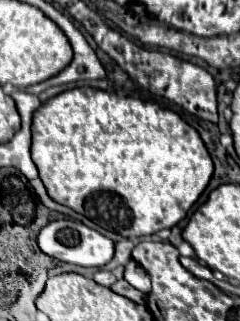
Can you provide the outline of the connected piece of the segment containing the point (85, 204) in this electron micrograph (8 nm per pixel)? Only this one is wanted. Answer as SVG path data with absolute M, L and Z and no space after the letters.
M72 88L46 100L32 116L30 154L52 200L124 238L176 226L214 172L198 132L176 112L96 88Z

